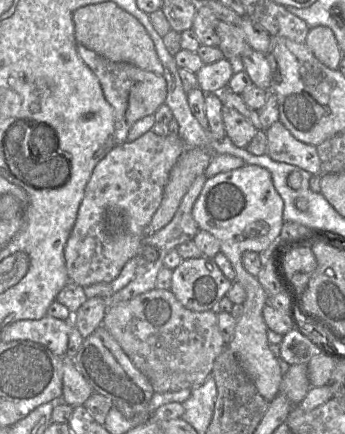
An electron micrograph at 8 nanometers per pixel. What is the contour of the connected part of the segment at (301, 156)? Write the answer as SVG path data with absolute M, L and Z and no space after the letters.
M279 121L265 132L266 154L272 160L297 166L312 175L323 174L316 146L297 140Z

